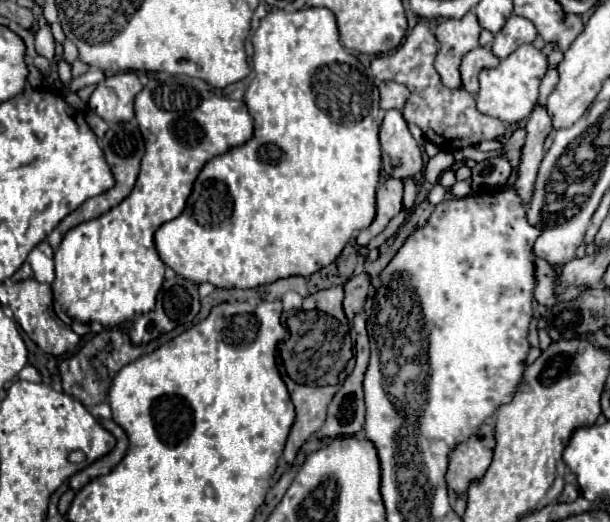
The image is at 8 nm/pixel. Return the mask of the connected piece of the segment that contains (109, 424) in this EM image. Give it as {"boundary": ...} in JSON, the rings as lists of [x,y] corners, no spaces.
{"boundary":[[[98,418],[100,420],[100,424],[106,428],[106,430],[110,430],[114,436],[116,436],[116,446],[114,446],[114,450],[110,452],[110,454],[106,454],[104,458],[100,458],[100,460],[96,460],[94,464],[90,464],[90,466],[86,466],[84,470],[80,470],[72,480],[70,480],[70,486],[72,488],[82,488],[86,482],[90,482],[92,478],[96,478],[96,476],[102,476],[102,474],[108,474],[122,458],[124,458],[124,454],[126,454],[126,450],[128,450],[128,436],[126,436],[126,432],[124,432],[124,428],[122,426],[118,426],[114,420],[106,420],[106,418]]]}

